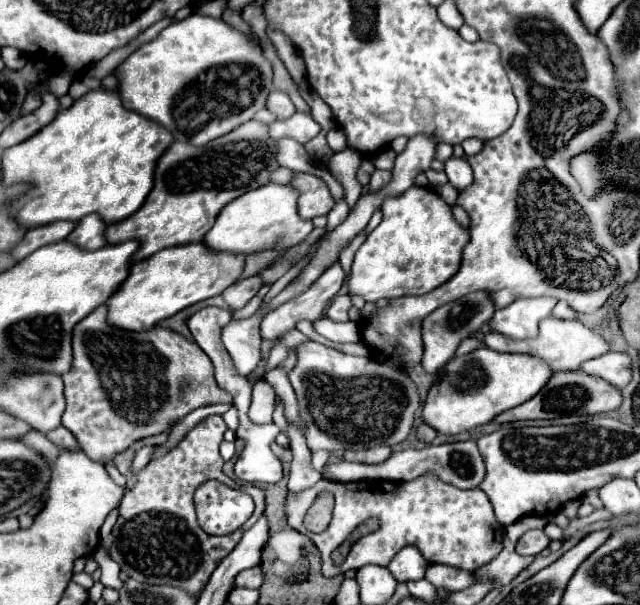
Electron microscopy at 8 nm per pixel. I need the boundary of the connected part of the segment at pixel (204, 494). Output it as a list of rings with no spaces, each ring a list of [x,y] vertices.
[[[208,480],[194,492],[198,524],[208,534],[232,534],[254,512],[248,494],[234,490],[218,480]]]

